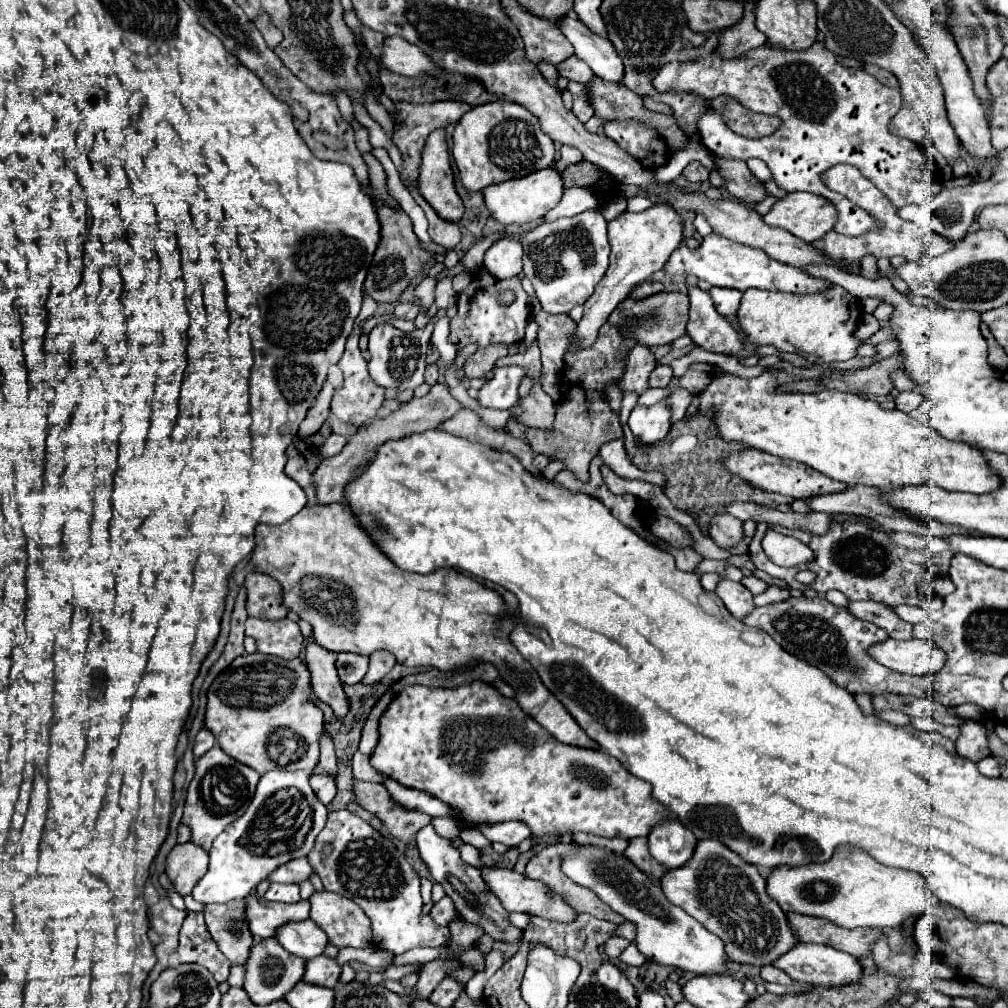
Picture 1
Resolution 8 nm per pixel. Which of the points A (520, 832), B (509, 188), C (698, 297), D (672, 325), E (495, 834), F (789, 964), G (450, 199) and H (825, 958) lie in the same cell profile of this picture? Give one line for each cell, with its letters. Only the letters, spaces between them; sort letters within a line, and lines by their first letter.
A E
B
C
D
F H
G

